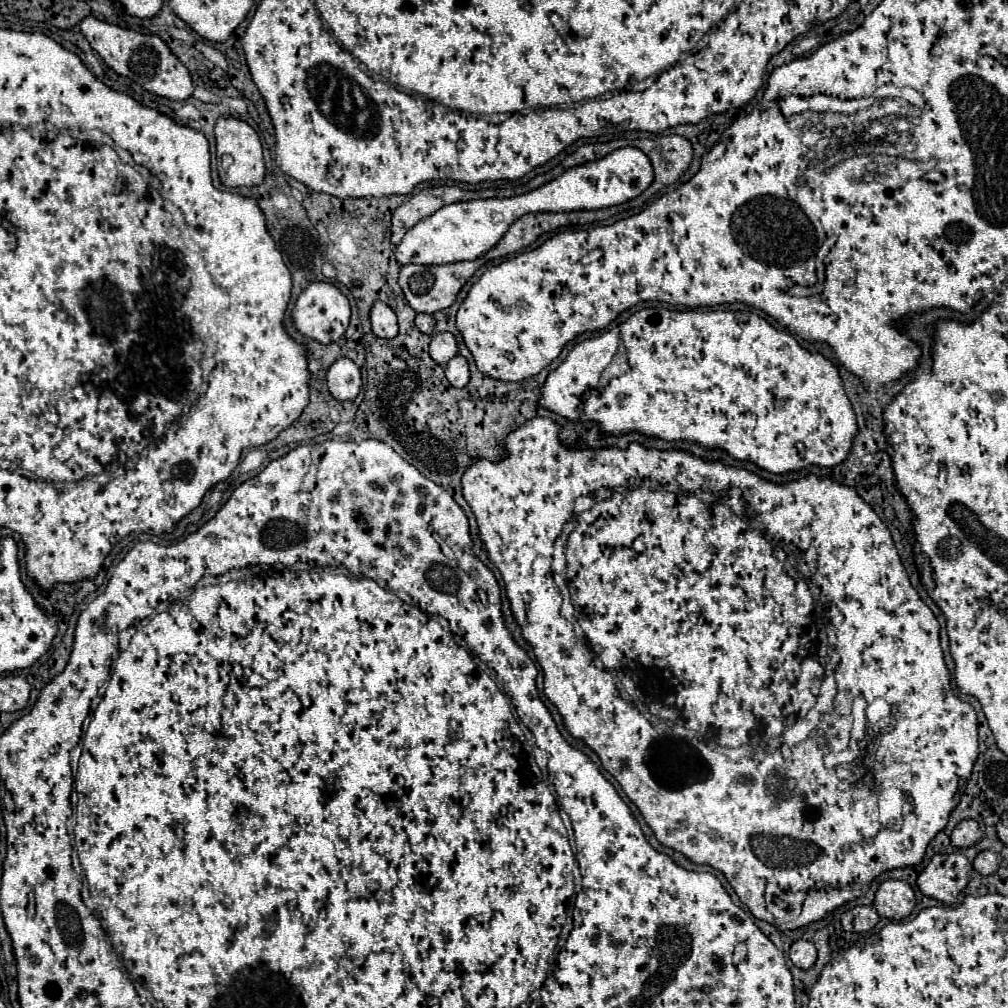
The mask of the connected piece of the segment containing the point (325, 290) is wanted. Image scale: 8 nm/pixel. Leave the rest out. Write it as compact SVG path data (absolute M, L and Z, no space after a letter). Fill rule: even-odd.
M327 281L311 283L297 297L297 303L295 303L295 309L293 309L293 319L295 319L297 329L303 335L317 339L321 343L331 343L331 341L337 341L339 337L343 337L347 327L349 327L349 317L351 317L349 299L333 283L327 283Z

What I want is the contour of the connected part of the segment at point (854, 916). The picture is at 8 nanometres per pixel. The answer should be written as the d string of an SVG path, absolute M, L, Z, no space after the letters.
M857 905L851 911L845 911L841 915L843 929L851 931L851 933L869 931L877 925L877 921L879 921L879 913L873 907L867 907L867 905Z

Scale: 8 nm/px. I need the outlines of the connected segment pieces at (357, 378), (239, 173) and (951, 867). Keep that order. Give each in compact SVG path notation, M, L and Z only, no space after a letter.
M341 357L329 367L329 393L337 401L351 401L357 397L361 389L361 371L359 367L347 359Z
M221 117L215 125L217 139L217 171L219 179L227 187L243 187L243 185L259 185L265 177L265 161L259 135L251 125L237 117Z
M963 853L935 855L917 879L917 887L923 895L953 905L959 893L969 883L971 861Z

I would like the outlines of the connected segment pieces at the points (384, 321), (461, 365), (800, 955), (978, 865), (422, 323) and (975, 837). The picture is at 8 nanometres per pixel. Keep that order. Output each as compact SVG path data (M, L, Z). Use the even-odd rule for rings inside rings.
M377 301L371 309L371 325L373 325L373 333L377 337L383 339L393 339L397 337L399 325L397 325L397 317L393 313L393 309L387 303Z
M461 353L455 355L445 367L445 375L447 375L447 379L453 387L457 387L457 389L465 387L469 383L469 363L467 363L467 359Z
M803 939L795 941L789 949L789 959L799 969L811 969L815 965L815 959L817 959L815 945L809 943L809 941L803 941Z
M991 849L981 851L981 853L975 857L973 867L975 867L975 871L981 873L981 875L991 875L991 873L995 873L995 871L999 869L999 855L997 855L995 851L991 851Z
M419 313L419 315L415 317L415 325L417 325L417 329L419 329L419 331L423 331L423 333L431 335L431 333L433 333L433 327L435 327L435 319L433 319L431 315Z
M965 819L965 821L961 821L961 823L953 829L953 833L951 833L951 845L957 847L957 849L971 847L971 845L975 845L981 837L983 837L983 831L979 829L977 821Z

